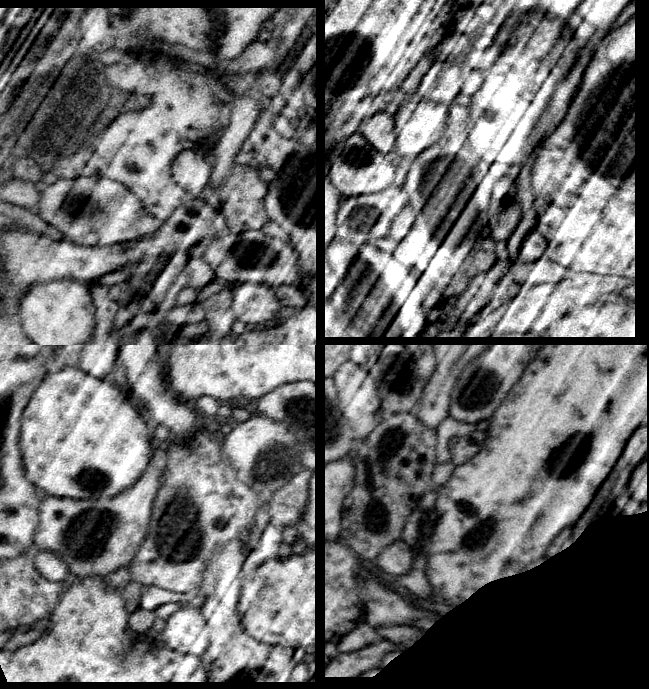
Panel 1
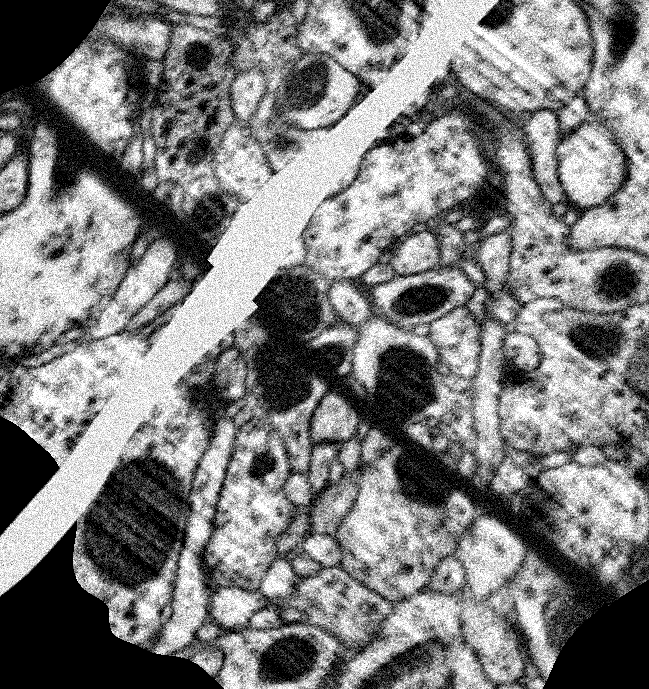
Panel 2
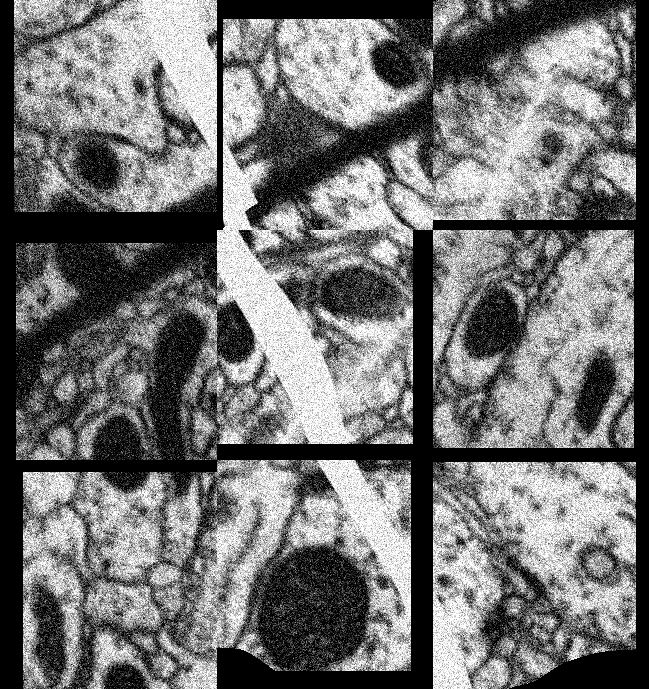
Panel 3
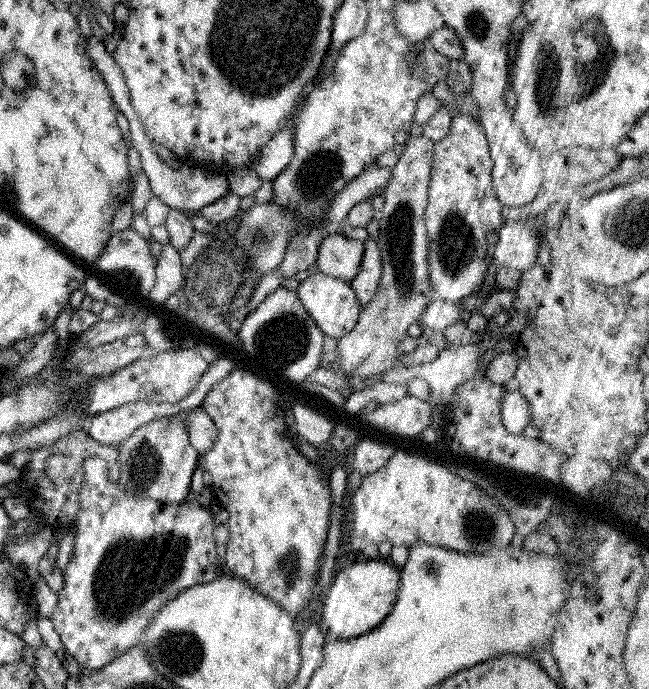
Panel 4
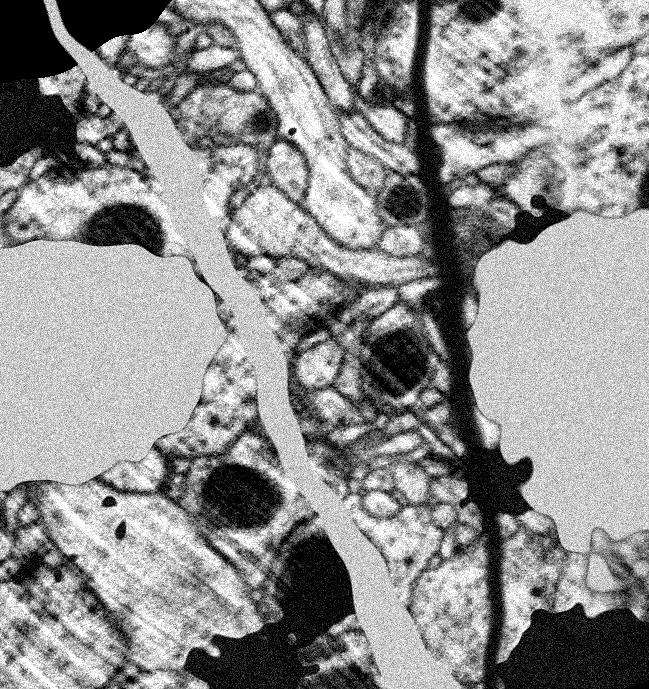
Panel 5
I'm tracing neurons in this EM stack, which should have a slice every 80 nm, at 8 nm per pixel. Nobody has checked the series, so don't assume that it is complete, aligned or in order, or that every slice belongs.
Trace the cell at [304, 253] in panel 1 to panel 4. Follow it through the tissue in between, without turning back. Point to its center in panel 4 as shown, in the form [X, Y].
[405, 291]

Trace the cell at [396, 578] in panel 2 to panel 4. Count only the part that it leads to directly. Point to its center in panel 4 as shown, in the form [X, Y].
[463, 209]

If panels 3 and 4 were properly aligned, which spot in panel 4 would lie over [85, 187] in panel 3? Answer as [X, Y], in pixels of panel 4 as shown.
[491, 504]

